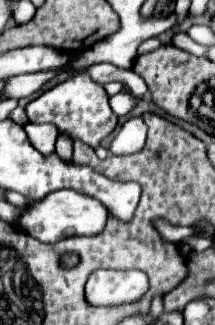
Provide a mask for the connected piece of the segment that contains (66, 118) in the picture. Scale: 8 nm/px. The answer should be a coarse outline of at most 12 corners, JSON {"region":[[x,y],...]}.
{"region":[[86,70],[26,106],[96,148],[118,122]]}

